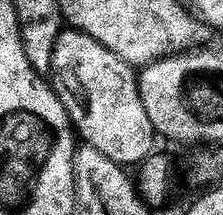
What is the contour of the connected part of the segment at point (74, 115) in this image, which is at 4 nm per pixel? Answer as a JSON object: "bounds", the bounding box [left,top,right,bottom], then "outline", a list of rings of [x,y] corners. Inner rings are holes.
{"bounds":[48,29,155,165],"outline":[[[74,29],[62,30],[53,43],[53,50],[48,52],[49,67],[53,70],[51,86],[59,98],[64,101],[65,109],[69,113],[69,122],[73,124],[80,142],[106,154],[111,161],[122,165],[129,163],[144,164],[150,158],[155,140],[155,132],[151,121],[147,117],[147,109],[143,109],[141,88],[134,68],[120,60],[119,57],[100,44],[95,37]]]}

